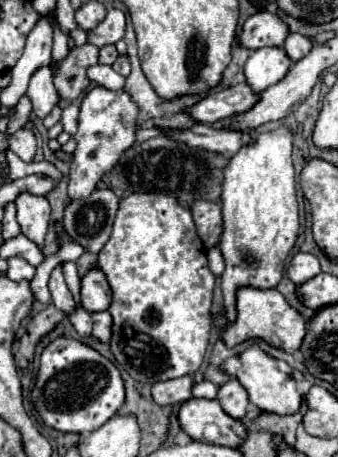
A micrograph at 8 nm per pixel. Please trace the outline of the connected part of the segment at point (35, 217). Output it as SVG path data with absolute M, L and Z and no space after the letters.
M22 193L16 199L16 209L18 209L18 223L22 227L22 233L42 249L44 237L46 237L48 225L50 225L48 199Z

